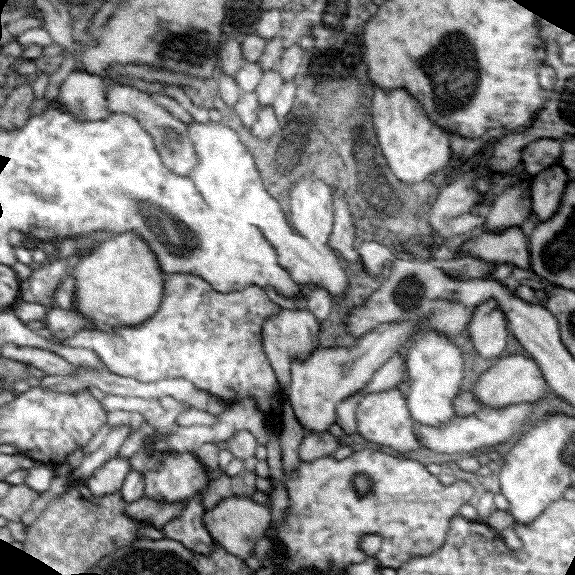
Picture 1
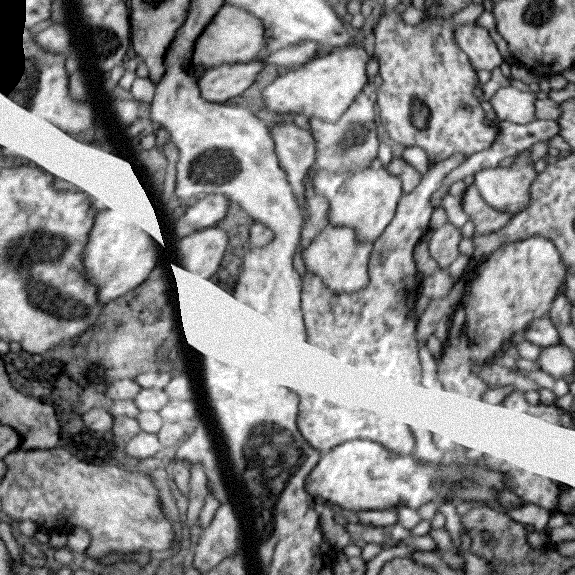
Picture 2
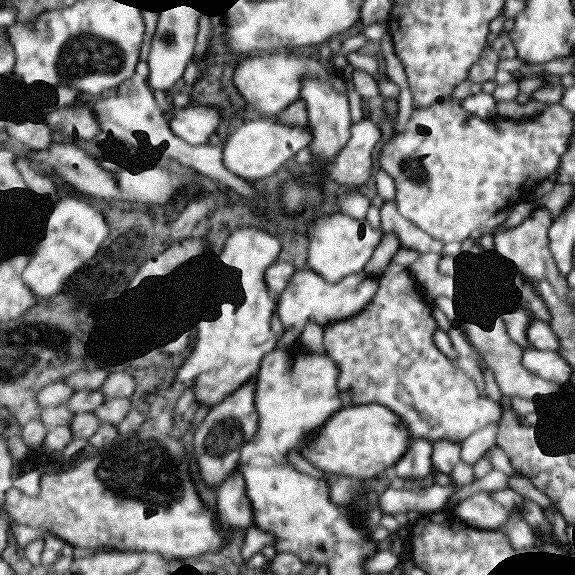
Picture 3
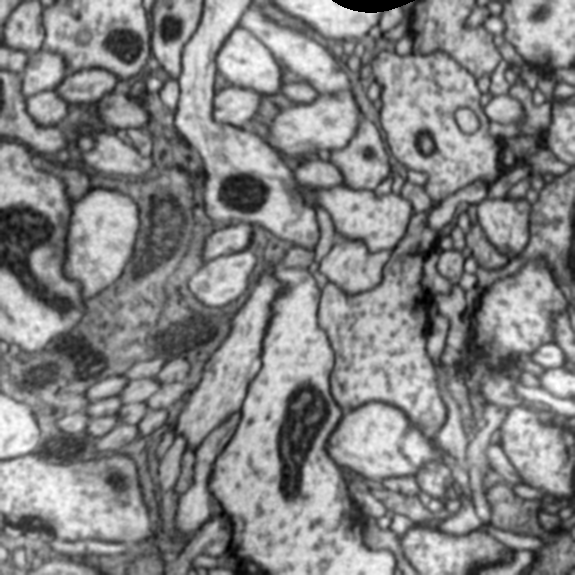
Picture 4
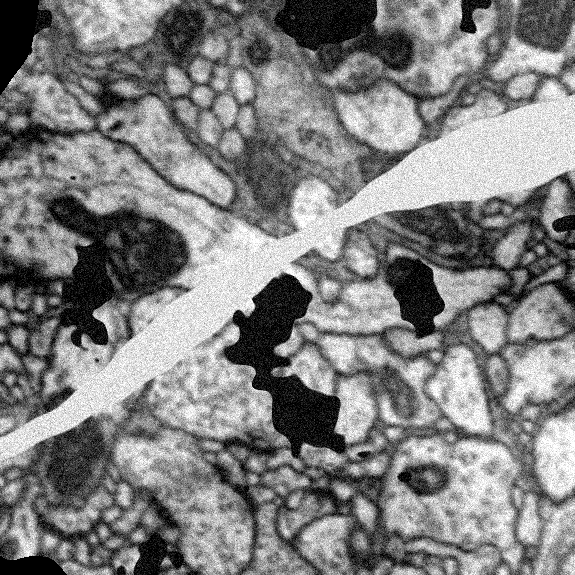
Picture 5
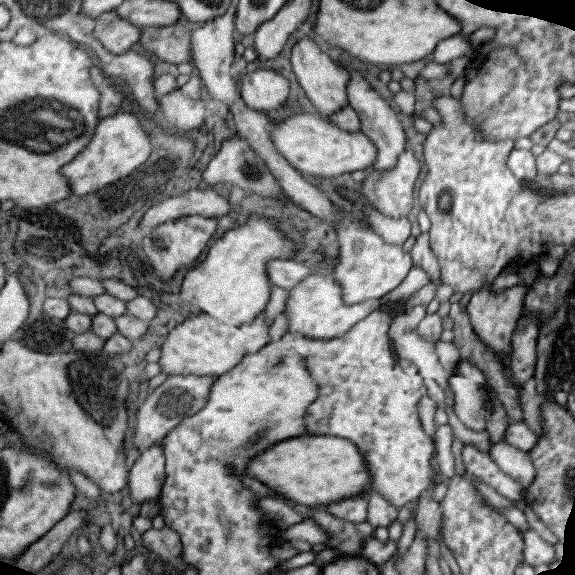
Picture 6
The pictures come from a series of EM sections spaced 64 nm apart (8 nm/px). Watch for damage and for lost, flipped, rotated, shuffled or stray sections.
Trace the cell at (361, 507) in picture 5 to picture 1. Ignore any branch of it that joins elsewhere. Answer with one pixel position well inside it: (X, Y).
(217, 340)

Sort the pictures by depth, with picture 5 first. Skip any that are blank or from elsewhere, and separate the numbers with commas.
5, 2, 4, 1, 6, 3

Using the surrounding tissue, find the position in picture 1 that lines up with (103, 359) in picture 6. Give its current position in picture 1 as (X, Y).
(215, 64)

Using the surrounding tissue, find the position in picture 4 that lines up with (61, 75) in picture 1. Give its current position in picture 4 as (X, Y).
(208, 560)

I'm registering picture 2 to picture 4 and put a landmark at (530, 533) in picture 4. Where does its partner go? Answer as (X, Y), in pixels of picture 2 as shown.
(517, 554)

